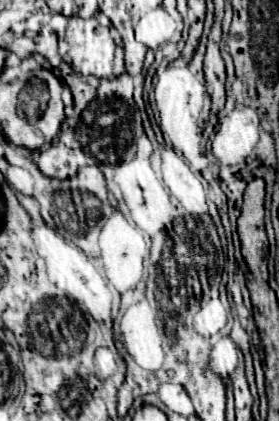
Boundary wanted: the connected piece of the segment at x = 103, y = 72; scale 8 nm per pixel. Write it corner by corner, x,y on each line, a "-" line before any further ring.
70,17
64,41
70,45
72,69
84,77
94,75
98,79
112,77
114,67
114,41
108,27
102,27
96,19

